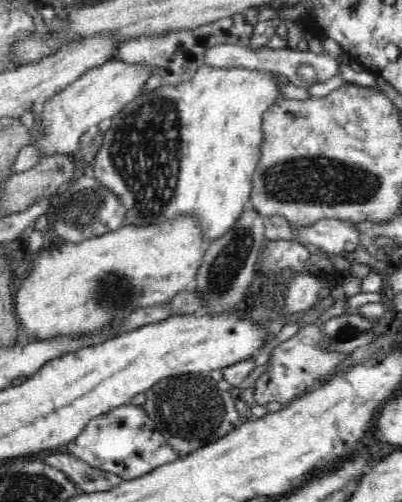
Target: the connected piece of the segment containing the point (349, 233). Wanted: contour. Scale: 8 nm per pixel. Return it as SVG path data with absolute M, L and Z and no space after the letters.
M323 218L313 225L294 227L298 243L313 244L317 249L346 256L359 245L359 232L354 222Z

